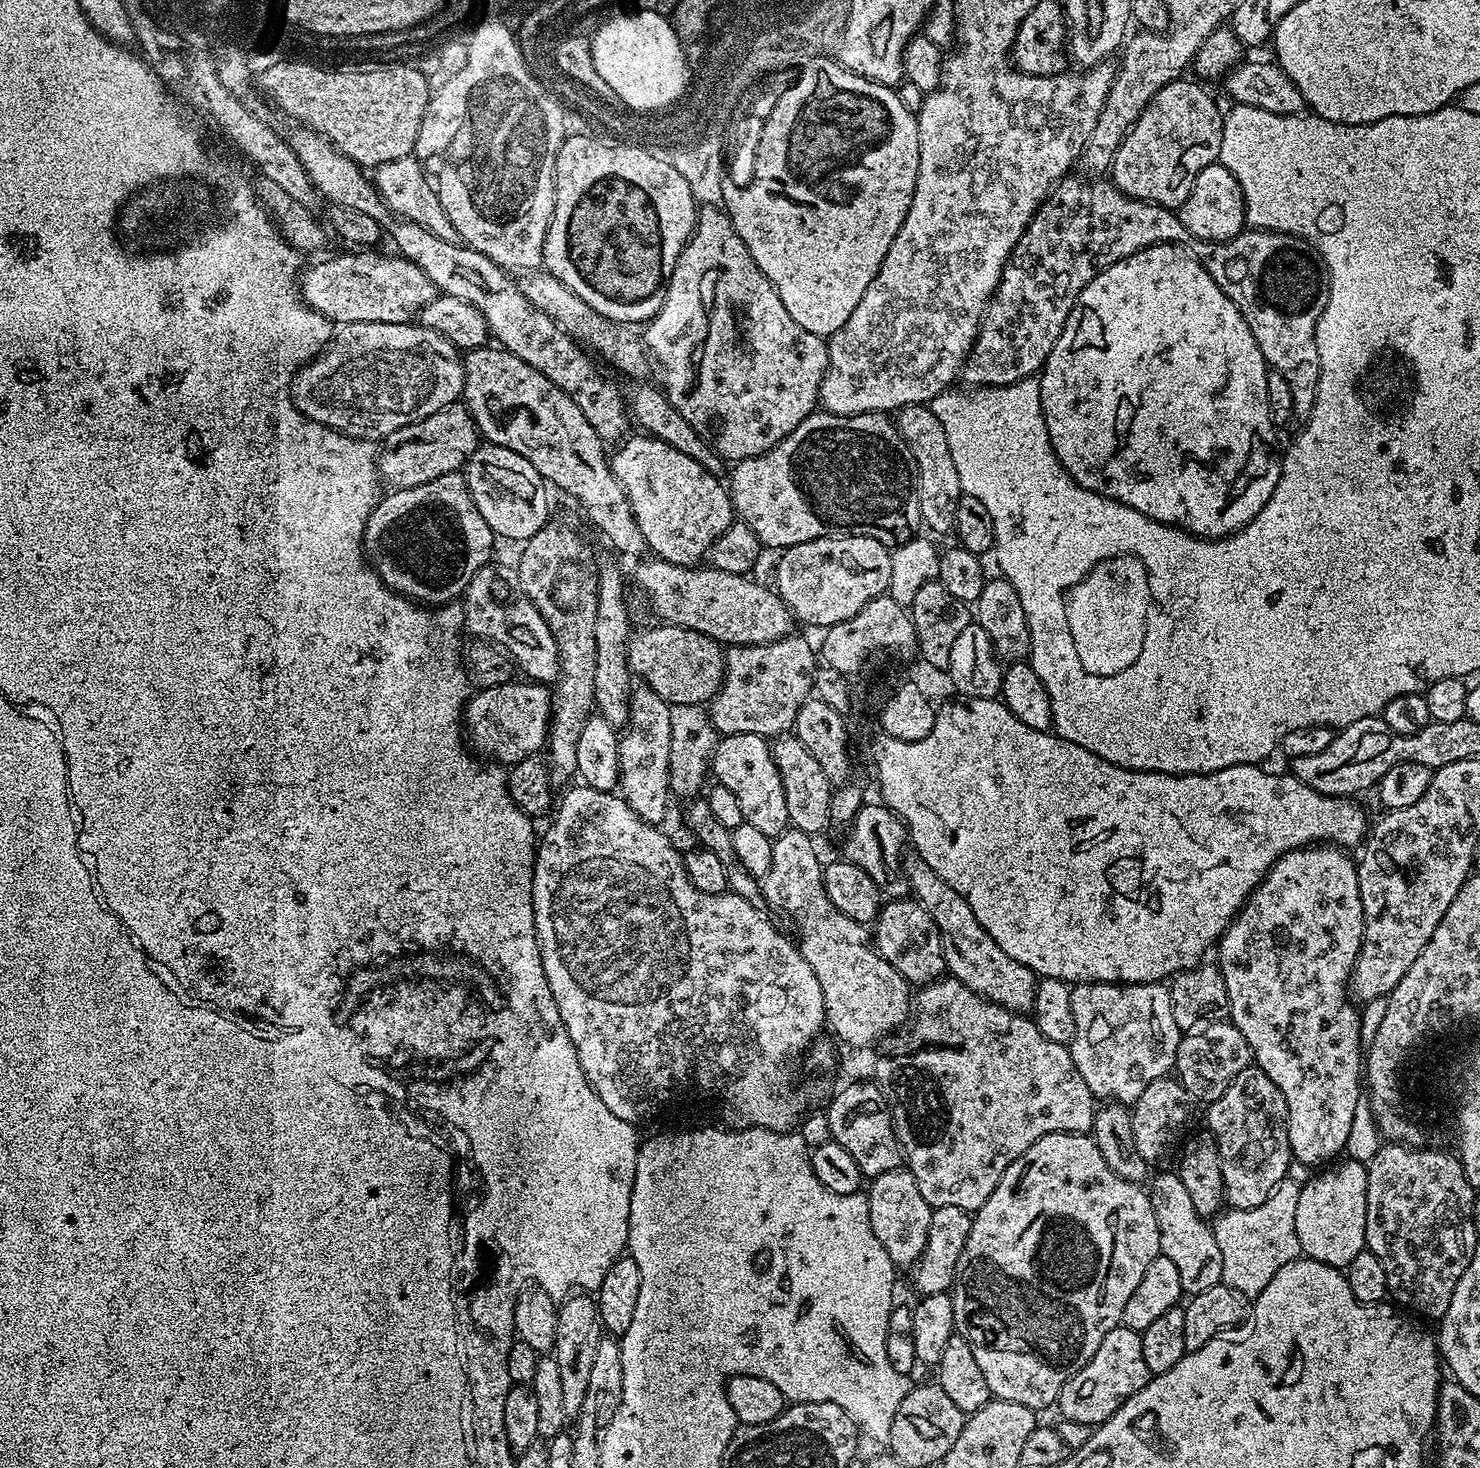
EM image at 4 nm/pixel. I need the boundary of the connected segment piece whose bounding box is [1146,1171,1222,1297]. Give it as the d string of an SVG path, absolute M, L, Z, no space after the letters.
M1172 1171L1160 1172L1155 1176L1156 1173L1151 1177L1146 1191L1158 1222L1160 1255L1174 1262L1178 1278L1182 1278L1182 1293L1189 1297L1197 1296L1202 1294L1202 1290L1210 1290L1210 1286L1222 1281L1222 1254L1218 1250L1218 1242L1214 1242L1212 1224L1200 1216L1198 1210L1194 1210L1194 1201L1179 1174Z

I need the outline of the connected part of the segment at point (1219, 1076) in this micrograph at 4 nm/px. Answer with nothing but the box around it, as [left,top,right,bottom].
[1174,1022,1252,1102]

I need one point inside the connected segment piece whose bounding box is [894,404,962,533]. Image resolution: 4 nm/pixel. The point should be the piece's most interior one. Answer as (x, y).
(937, 486)

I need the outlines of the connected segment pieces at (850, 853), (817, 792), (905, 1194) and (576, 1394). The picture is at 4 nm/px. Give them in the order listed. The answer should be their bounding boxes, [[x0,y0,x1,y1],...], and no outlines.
[[844,802,909,898],[771,734,834,834],[866,1170,932,1270],[554,1294,602,1418]]

